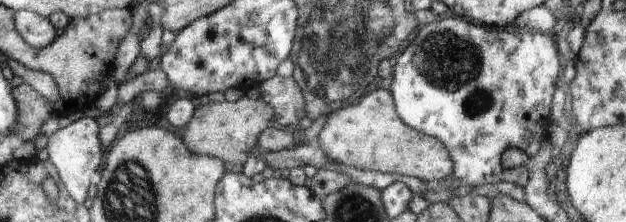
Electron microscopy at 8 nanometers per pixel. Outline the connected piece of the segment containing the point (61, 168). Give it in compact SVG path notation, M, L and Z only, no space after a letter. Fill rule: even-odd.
M82 116L76 122L72 122L66 128L60 128L57 132L48 136L48 158L49 162L56 167L57 174L62 180L62 184L66 186L70 198L73 198L78 204L83 204L86 200L86 188L88 188L88 180L94 174L94 170L102 164L102 144L98 138L100 126L96 124L96 120ZM72 184L72 190L70 189ZM74 190L82 190L82 194L76 194Z

